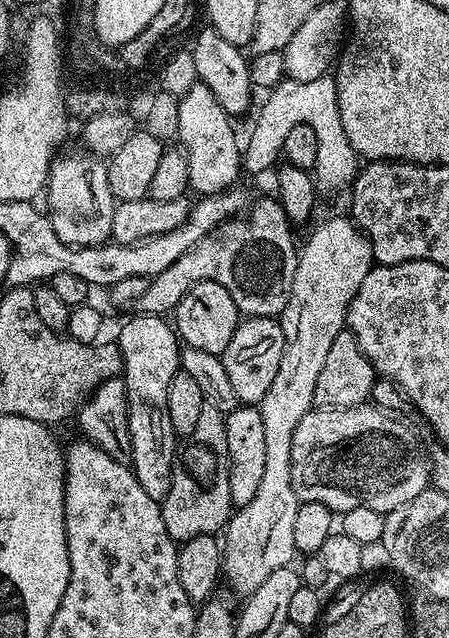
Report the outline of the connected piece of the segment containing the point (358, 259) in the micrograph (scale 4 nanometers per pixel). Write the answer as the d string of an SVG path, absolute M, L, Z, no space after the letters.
M350 217L344 218L327 218L311 235L307 238L307 243L302 243L299 250L299 267L297 268L297 276L293 276L293 292L289 304L285 304L283 313L278 319L281 328L285 332L285 352L281 356L281 360L277 364L277 376L273 376L273 384L269 384L269 392L265 392L265 396L257 405L261 412L261 424L265 424L265 473L261 475L261 488L257 488L257 492L253 496L253 500L249 500L249 504L238 507L227 519L225 529L221 534L221 545L223 548L223 573L222 577L225 582L228 582L240 596L246 596L257 592L257 588L261 588L261 584L265 584L265 580L269 580L269 576L273 576L273 572L277 572L282 566L291 566L294 563L294 558L297 558L297 551L293 544L293 524L297 520L297 508L300 500L295 494L293 488L293 476L291 475L291 453L293 452L293 432L297 428L297 424L301 424L301 416L305 416L315 406L315 389L317 388L317 376L321 376L321 367L325 365L325 360L329 357L329 347L333 345L333 339L344 330L347 325L347 310L351 306L353 296L357 296L357 288L361 288L361 280L365 280L365 276L369 276L373 259L371 257L371 241L367 239L362 230L355 225Z

